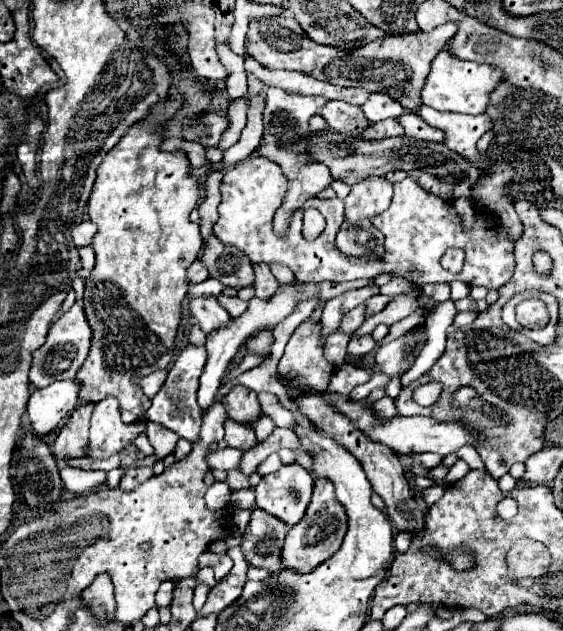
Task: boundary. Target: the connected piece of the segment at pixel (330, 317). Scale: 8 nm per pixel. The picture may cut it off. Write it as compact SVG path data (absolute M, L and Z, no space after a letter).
M374 285L374 287L356 289L356 291L346 291L346 293L334 297L334 299L326 301L326 307L324 307L320 319L320 321L322 321L322 333L320 333L320 337L322 337L322 345L325 343L326 335L332 333L334 329L338 329L342 315L346 315L350 309L362 305L368 297L378 295L378 293L380 293L380 287Z

